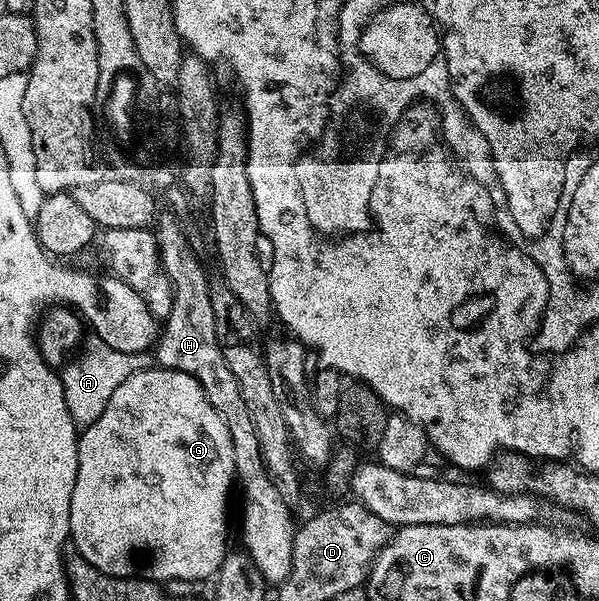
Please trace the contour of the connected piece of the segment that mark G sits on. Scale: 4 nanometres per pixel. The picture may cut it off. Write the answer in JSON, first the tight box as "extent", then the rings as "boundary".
{"extent":[70,368,236,584],"boundary":[[[145,368],[126,376],[126,380],[122,380],[122,384],[114,388],[114,396],[110,396],[106,408],[102,408],[102,416],[98,416],[94,424],[85,426],[79,431],[78,476],[74,480],[74,496],[70,498],[70,542],[75,553],[81,554],[87,562],[94,564],[98,572],[112,574],[115,578],[146,578],[161,584],[172,578],[204,582],[219,571],[222,560],[230,552],[228,497],[231,496],[233,483],[236,482],[234,440],[230,436],[226,420],[222,420],[214,404],[210,404],[202,384],[198,384],[194,376],[181,370],[152,369]]]}

